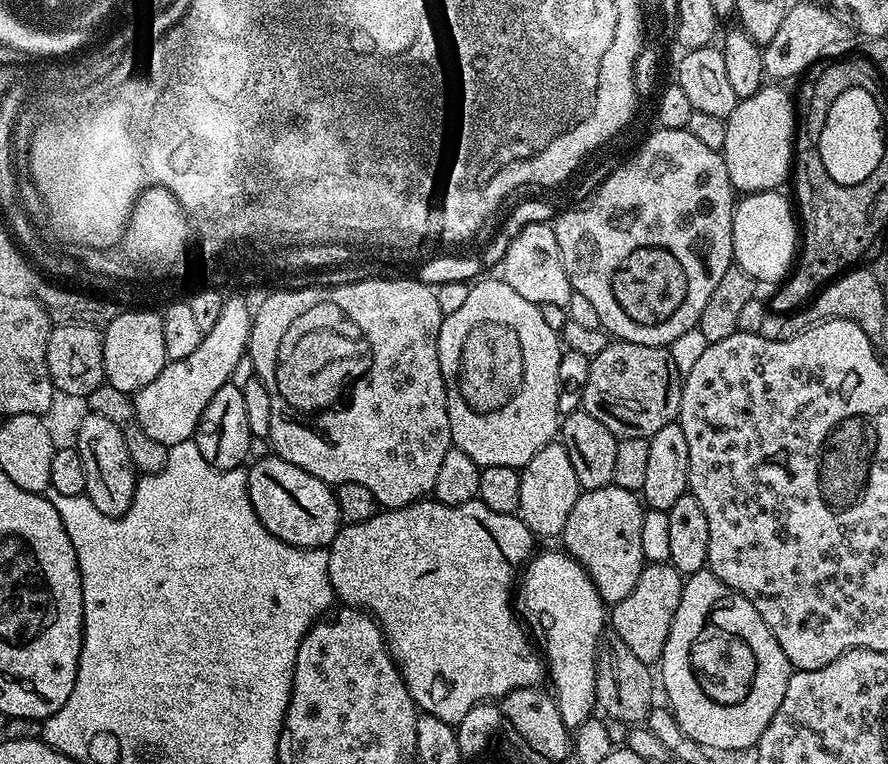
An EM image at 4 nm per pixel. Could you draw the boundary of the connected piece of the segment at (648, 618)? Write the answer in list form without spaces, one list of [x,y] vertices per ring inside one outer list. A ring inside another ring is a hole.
[[[670,562],[662,564],[645,563],[634,590],[622,598],[622,602],[611,605],[610,628],[627,648],[638,657],[638,662],[649,666],[659,665],[666,638],[670,638],[670,626],[674,614],[678,614],[678,602],[682,602],[685,577]]]

